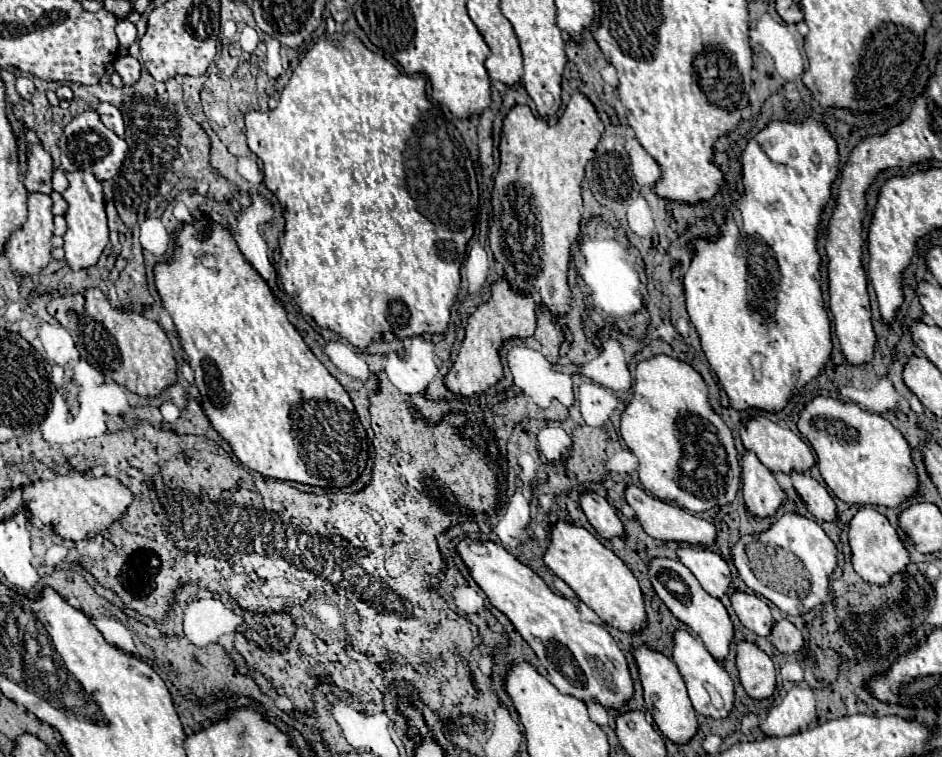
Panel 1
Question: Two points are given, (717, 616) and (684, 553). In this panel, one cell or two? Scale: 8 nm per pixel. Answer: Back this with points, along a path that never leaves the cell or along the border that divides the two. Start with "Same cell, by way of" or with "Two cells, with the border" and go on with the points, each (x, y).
Two cells, with the border (678, 559), (692, 571), (700, 585), (712, 597), (720, 599)

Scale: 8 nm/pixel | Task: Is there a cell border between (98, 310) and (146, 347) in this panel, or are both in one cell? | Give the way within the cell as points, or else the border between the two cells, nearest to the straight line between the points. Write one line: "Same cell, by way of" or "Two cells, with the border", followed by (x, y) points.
Same cell, by way of (126, 322)

